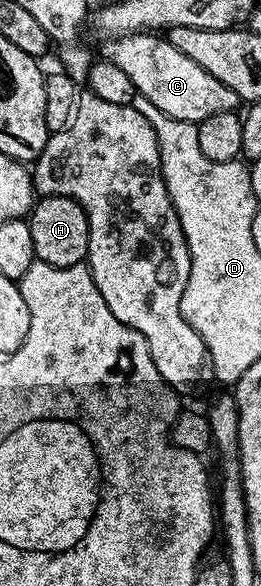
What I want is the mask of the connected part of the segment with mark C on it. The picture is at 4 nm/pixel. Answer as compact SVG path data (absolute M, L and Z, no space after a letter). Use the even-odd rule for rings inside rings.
M136 32L134 36L119 36L104 41L100 55L104 59L115 62L119 70L127 73L127 78L137 87L137 95L155 102L163 114L171 118L186 120L192 124L200 124L203 118L211 118L211 114L237 112L239 101L235 90L227 90L219 78L207 74L203 66L195 66L191 58L179 54L175 46L171 46L168 38L161 34Z

